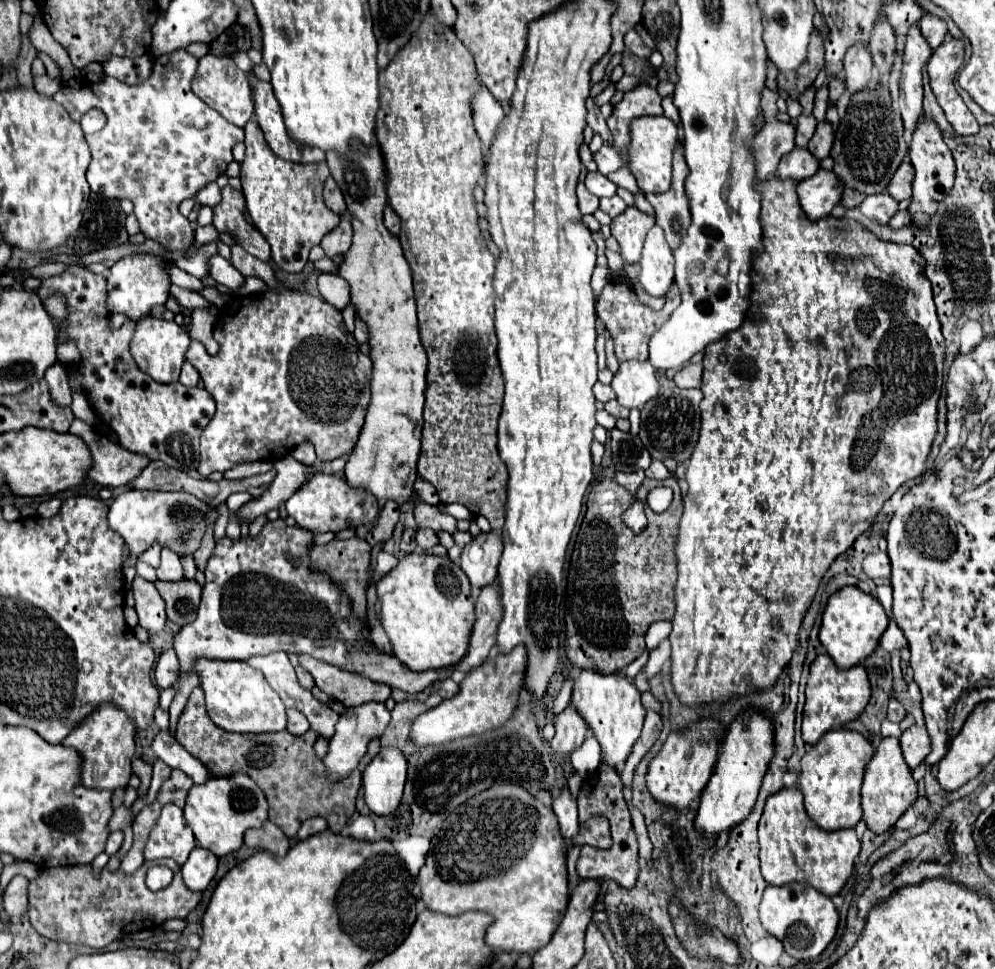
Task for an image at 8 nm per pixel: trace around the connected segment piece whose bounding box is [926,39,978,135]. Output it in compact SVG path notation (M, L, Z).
M948 39L934 49L926 69L930 75L932 91L944 109L950 125L958 135L978 133L978 121L964 105L962 97L954 87L954 77L964 61L964 43L960 39Z

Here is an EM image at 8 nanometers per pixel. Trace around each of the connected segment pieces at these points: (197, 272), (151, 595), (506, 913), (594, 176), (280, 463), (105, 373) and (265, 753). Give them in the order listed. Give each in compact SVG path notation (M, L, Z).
M206 243L206 245L202 245L194 255L190 255L190 257L180 257L180 259L176 259L174 263L176 263L176 267L184 269L186 273L190 273L190 275L194 275L194 277L204 277L204 275L208 275L208 259L210 259L212 255L216 255L216 253L218 253L216 243Z
M136 575L134 583L132 583L132 591L134 591L134 599L136 599L134 607L138 611L140 625L150 633L162 631L166 625L166 611L164 611L164 601L158 595L154 583Z
M496 781L490 789L470 797L466 803L458 805L442 823L440 831L432 837L432 847L428 851L426 863L420 869L420 889L422 901L430 911L460 915L466 911L486 911L496 923L486 933L486 943L494 949L504 949L510 953L538 951L556 933L564 909L570 901L568 873L566 873L566 853L570 847L590 845L598 849L608 849L612 843L608 819L592 817L580 825L576 841L564 845L560 837L560 827L556 815L550 807L544 807L536 797L532 797L522 785L514 781Z
M588 173L586 175L586 187L592 195L596 197L612 197L616 195L616 185L612 181L608 181L608 177L604 177L602 173Z
M286 455L282 459L276 461L276 479L274 483L268 487L268 491L264 491L260 497L248 501L244 507L238 509L238 519L248 519L248 523L252 523L256 517L264 515L270 509L278 509L280 503L288 501L290 495L294 491L300 489L300 485L304 485L310 479L310 469L302 463L298 463L292 455Z
M80 265L66 267L64 273L42 281L36 291L42 301L56 293L66 299L68 311L64 321L52 319L56 325L56 343L68 339L76 343L82 357L82 369L78 371L80 389L86 391L90 405L100 413L100 419L116 431L118 443L132 453L144 453L150 461L160 459L180 471L194 471L200 457L200 433L216 409L212 395L200 385L192 389L180 383L160 385L136 367L136 361L130 355L134 323L124 323L120 329L110 327L104 275L96 275Z
M196 687L192 691L192 695L180 715L180 721L176 727L176 739L188 753L192 753L196 759L200 759L208 767L210 777L228 777L232 773L246 773L248 777L252 777L266 793L266 799L270 805L270 821L276 823L288 837L296 837L300 825L306 819L316 817L316 815L322 815L328 821L328 827L334 833L340 833L348 825L350 817L356 811L356 795L362 785L362 773L356 769L356 773L350 773L348 777L344 777L344 781L328 781L328 771L324 769L322 759L318 759L314 753L314 743L316 743L318 735L308 735L308 731L300 737L294 737L288 731L270 733L270 735L266 735L266 733L264 735L228 733L228 731L216 727L212 723L212 719L208 717L206 707L204 707L204 693L200 687Z

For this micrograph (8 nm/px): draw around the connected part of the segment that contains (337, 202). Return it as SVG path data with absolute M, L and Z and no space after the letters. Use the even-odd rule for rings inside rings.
M328 177L326 183L324 183L324 203L328 205L328 209L332 209L338 215L342 215L346 211L342 191L338 189L338 185L336 185L336 181L332 177Z

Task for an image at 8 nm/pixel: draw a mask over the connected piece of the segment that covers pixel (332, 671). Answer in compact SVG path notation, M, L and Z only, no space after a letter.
M298 655L300 665L312 673L316 685L330 695L332 699L338 699L346 707L358 707L366 701L386 701L392 693L388 685L374 683L370 679L364 679L360 675L344 673L342 669L322 663L310 655Z

